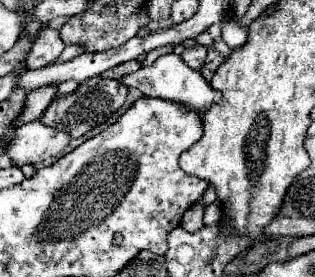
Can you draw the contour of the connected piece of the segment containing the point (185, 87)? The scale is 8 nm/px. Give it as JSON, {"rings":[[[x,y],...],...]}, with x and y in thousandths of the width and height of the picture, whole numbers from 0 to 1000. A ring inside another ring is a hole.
{"rings":[[[527,195],[508,202],[489,231],[476,238],[451,238],[438,260],[425,267],[400,267],[387,282],[375,282],[375,296],[387,296],[406,318],[438,318],[457,347],[470,354],[514,354],[514,361],[540,361],[540,368],[565,368],[578,375],[590,397],[610,397],[622,412],[648,412],[673,375],[698,368],[698,332],[686,332],[654,282],[635,267],[635,253],[610,253],[590,224],[578,224],[571,202],[559,195]]]}

